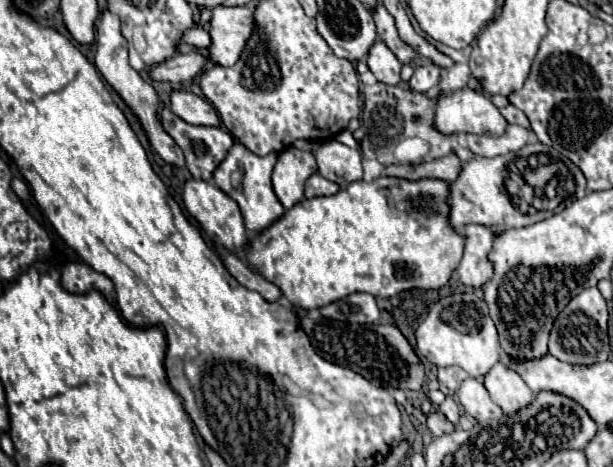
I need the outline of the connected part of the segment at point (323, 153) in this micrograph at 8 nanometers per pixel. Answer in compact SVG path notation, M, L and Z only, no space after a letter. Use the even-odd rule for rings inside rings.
M337 140L321 144L315 152L319 174L339 186L347 186L363 178L361 152L353 150Z

